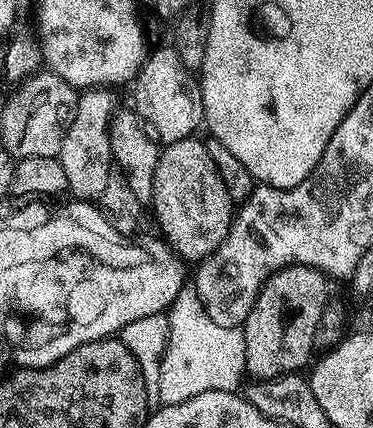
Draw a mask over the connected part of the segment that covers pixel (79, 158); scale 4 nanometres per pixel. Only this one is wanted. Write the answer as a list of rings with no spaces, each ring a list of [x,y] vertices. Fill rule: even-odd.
[[[88,88],[80,94],[78,112],[74,112],[74,124],[70,124],[70,132],[66,132],[66,140],[62,140],[59,160],[66,171],[67,193],[81,202],[95,203],[106,192],[106,183],[110,180],[110,172],[114,169],[110,134],[112,121],[118,113],[116,98],[108,88]]]

